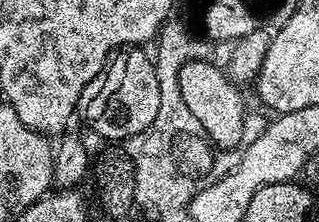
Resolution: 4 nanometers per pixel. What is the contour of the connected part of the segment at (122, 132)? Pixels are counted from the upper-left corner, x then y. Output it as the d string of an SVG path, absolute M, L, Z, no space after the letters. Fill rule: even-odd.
M139 46L121 47L118 51L113 51L109 55L106 65L98 73L98 77L94 77L94 81L90 81L90 85L86 85L86 89L80 98L78 108L79 118L84 118L84 123L96 135L101 135L104 139L120 139L127 141L132 135L142 133L154 121L154 117L158 117L158 105L162 105L162 89L158 81L158 73L156 65L151 54L148 55Z

